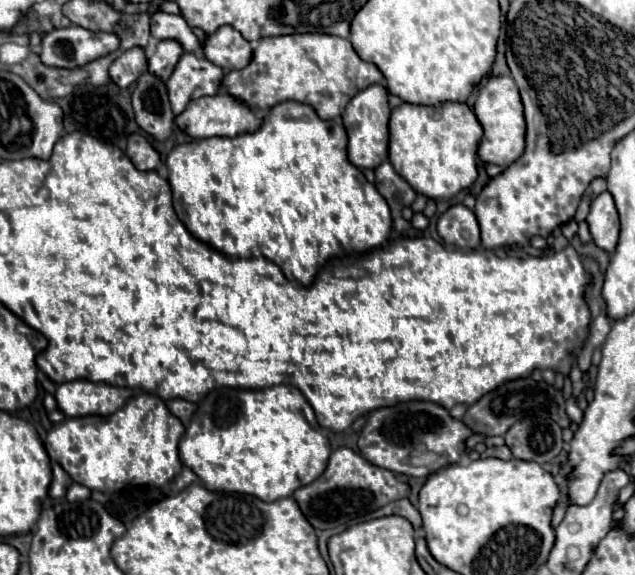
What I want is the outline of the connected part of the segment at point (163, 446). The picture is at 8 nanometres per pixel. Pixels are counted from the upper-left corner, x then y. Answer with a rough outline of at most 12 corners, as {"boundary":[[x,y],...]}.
{"boundary":[[154,394],[66,418],[52,458],[100,492],[164,486],[182,422]]}

